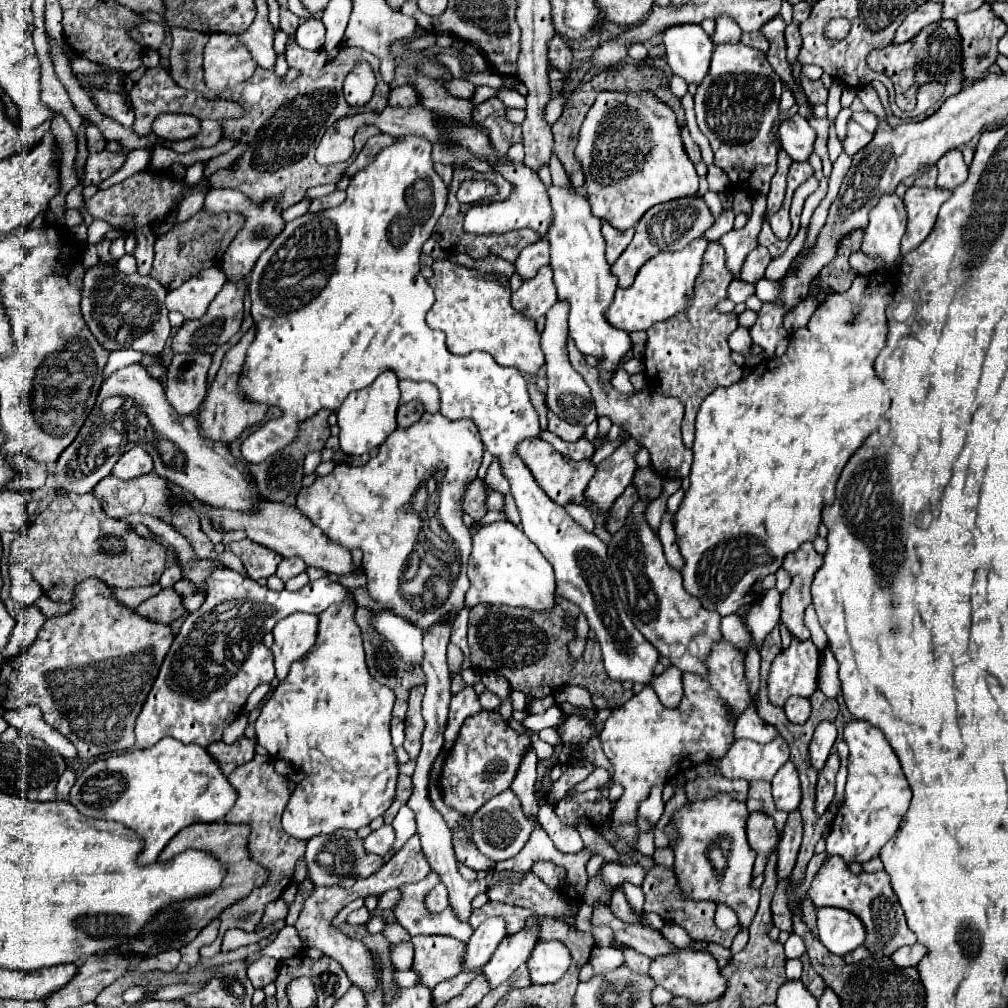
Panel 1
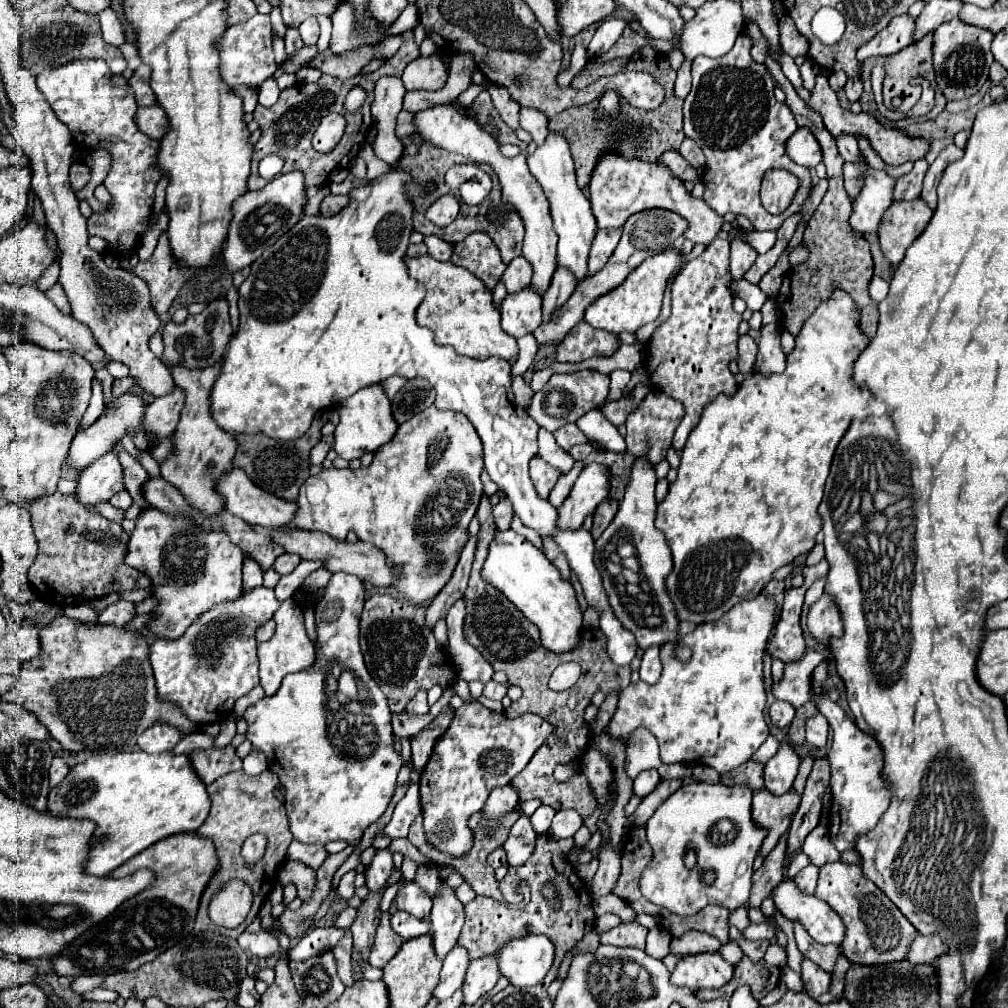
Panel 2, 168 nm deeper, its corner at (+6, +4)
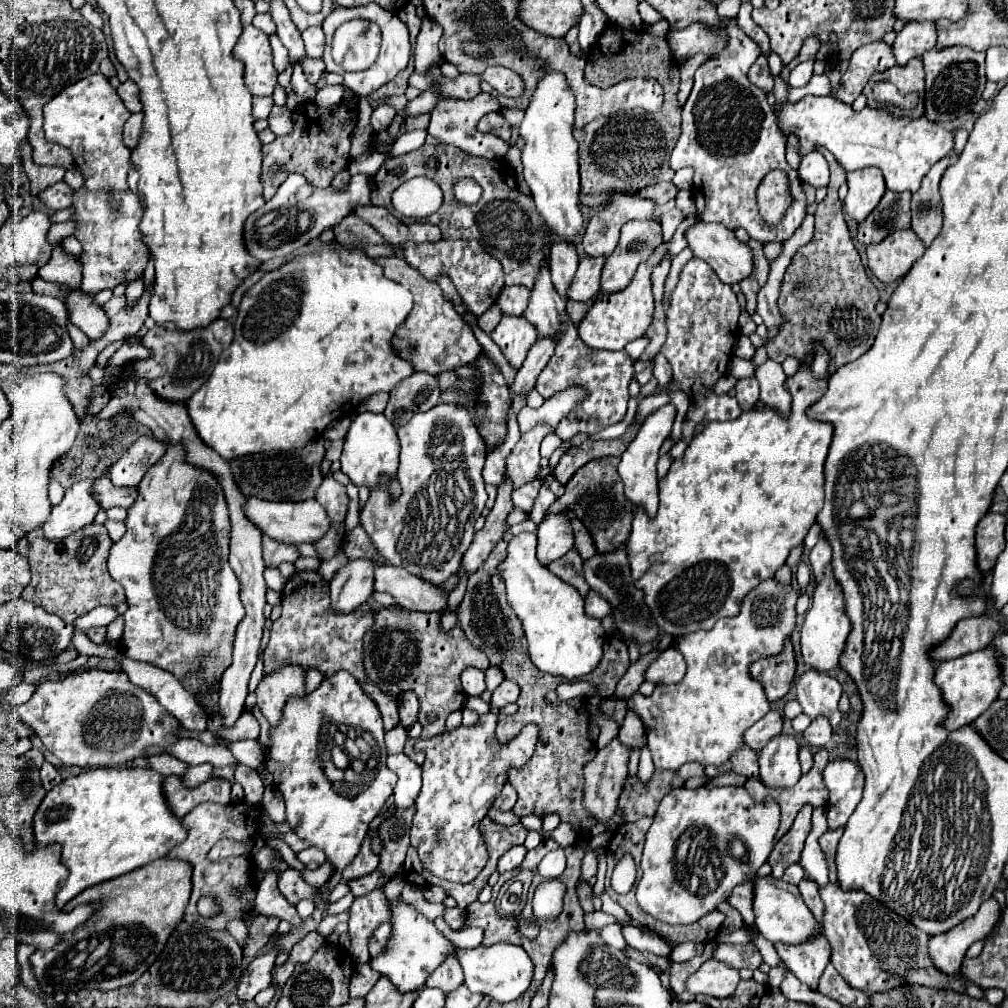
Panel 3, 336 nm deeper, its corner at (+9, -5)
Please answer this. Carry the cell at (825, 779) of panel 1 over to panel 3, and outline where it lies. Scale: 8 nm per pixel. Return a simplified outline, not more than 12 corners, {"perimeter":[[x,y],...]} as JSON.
{"perimeter":[[802,807],[790,831],[768,857],[772,877],[780,879],[798,863],[810,833],[812,807]]}

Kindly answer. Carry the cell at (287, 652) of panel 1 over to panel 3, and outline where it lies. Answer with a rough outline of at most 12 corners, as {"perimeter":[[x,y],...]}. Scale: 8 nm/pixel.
{"perimeter":[[286,665],[260,681],[258,709],[272,727],[290,697],[304,697],[306,671]]}

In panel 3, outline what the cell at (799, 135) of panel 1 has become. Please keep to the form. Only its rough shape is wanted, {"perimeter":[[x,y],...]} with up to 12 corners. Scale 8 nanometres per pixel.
{"perimeter":[[814,151],[802,157],[798,175],[814,189],[828,185],[828,163]]}

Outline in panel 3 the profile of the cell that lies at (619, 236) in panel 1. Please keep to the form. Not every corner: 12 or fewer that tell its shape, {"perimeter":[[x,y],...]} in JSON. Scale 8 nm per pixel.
{"perimeter":[[582,257],[568,299],[590,301],[600,291],[604,257]]}

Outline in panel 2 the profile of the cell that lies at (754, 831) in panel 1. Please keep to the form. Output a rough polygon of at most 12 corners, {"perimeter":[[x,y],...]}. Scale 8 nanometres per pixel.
{"perimeter":[[795,792],[753,794],[753,822],[767,830],[765,858],[789,828],[801,798]]}

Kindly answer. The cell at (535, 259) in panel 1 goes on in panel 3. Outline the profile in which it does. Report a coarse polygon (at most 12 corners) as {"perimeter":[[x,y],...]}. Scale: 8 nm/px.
{"perimeter":[[504,287],[498,307],[504,315],[522,315],[528,307],[526,287]]}

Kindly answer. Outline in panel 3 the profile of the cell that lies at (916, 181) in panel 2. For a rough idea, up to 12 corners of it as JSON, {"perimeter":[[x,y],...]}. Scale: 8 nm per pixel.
{"perimeter":[[886,191],[858,223],[868,247],[910,227],[910,193]]}

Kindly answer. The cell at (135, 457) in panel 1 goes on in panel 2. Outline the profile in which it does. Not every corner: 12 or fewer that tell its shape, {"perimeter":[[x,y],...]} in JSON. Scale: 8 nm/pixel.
{"perimeter":[[115,452],[79,474],[79,502],[93,506],[125,488]]}

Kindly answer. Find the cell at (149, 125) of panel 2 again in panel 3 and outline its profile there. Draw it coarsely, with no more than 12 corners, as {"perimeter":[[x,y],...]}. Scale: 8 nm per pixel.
{"perimeter":[[142,113],[124,123],[124,145],[134,149],[142,131]]}

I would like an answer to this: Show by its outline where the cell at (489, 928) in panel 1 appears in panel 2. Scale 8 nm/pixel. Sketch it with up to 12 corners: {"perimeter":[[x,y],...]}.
{"perimeter":[[451,948],[433,996],[449,998],[463,984],[469,950]]}

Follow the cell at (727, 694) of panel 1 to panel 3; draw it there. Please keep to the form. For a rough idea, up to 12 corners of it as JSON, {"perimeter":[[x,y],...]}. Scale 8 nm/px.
{"perimeter":[[792,585],[674,639],[688,667],[628,709],[658,769],[722,765],[770,711],[750,663],[796,627]]}

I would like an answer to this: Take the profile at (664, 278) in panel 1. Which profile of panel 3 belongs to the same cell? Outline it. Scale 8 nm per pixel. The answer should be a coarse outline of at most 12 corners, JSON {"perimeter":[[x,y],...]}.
{"perimeter":[[686,218],[624,291],[600,293],[578,323],[592,349],[618,351],[652,323],[650,273],[685,247]]}

